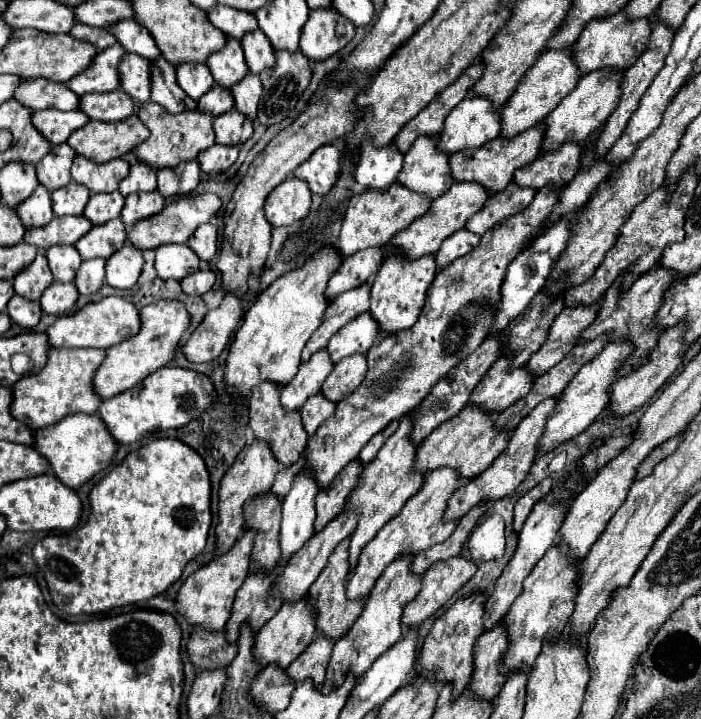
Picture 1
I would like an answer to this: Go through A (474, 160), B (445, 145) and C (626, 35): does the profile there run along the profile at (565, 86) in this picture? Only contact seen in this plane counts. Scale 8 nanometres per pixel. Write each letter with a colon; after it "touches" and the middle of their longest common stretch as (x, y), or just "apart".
A: touches (520, 132)
B: touches (500, 122)
C: touches (574, 61)

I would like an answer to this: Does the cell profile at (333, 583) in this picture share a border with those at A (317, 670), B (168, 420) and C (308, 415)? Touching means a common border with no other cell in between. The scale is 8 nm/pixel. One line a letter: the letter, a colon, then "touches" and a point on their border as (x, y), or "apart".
A: touches (326, 635)
B: apart
C: apart

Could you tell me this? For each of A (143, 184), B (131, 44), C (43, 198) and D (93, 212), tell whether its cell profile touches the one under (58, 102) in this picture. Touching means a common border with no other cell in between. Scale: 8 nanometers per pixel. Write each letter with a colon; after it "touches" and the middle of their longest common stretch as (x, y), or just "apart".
A: apart
B: apart
C: apart
D: apart

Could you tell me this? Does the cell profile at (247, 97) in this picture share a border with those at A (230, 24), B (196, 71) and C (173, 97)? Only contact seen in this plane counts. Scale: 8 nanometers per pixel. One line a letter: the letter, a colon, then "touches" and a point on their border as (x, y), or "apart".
A: apart
B: apart
C: apart

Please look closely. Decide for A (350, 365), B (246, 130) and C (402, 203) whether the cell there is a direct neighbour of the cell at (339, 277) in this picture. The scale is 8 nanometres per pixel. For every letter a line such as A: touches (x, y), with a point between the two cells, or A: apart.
A: apart
B: apart
C: touches (363, 249)

